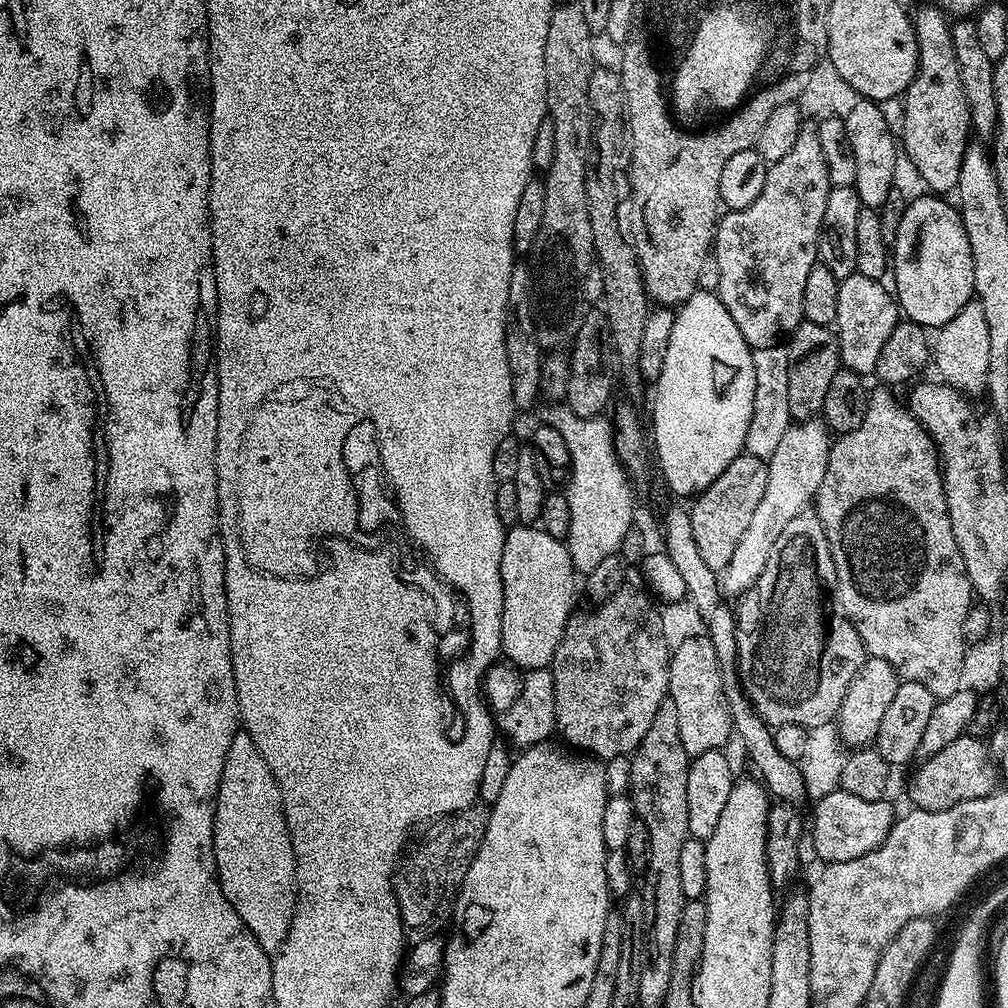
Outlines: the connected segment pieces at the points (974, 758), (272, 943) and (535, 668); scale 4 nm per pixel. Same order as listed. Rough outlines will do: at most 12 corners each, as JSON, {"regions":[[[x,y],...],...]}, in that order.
{"regions":[[[965,734],[923,757],[908,784],[927,812],[997,791],[998,764]],[[236,731],[212,853],[226,902],[269,954],[296,909],[278,782]],[[513,525],[500,650],[538,672],[574,610],[567,543]]]}

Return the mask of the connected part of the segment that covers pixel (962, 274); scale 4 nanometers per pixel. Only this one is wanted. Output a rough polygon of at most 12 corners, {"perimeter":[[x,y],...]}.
{"perimeter":[[907,201],[890,272],[907,319],[939,330],[973,299],[955,203]]}

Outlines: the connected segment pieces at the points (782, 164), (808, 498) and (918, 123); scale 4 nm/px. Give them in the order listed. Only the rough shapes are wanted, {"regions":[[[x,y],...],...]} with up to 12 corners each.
{"regions":[[[816,124],[719,217],[715,291],[748,347],[804,319],[828,175]],[[823,419],[786,430],[766,461],[766,494],[723,570],[739,597],[809,511],[826,474]],[[914,12],[918,66],[902,96],[903,155],[952,194],[970,114],[950,20]]]}

